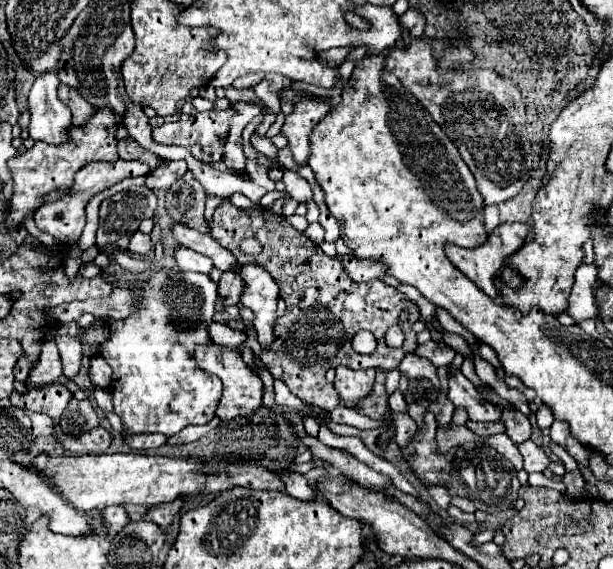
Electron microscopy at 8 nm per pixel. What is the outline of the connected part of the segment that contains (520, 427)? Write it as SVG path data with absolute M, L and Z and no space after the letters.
M496 405L496 407L502 411L502 423L506 425L506 433L510 435L510 439L516 445L530 439L532 427L530 427L530 421L528 421L528 417L524 413L520 413L518 409L502 407L502 405Z

